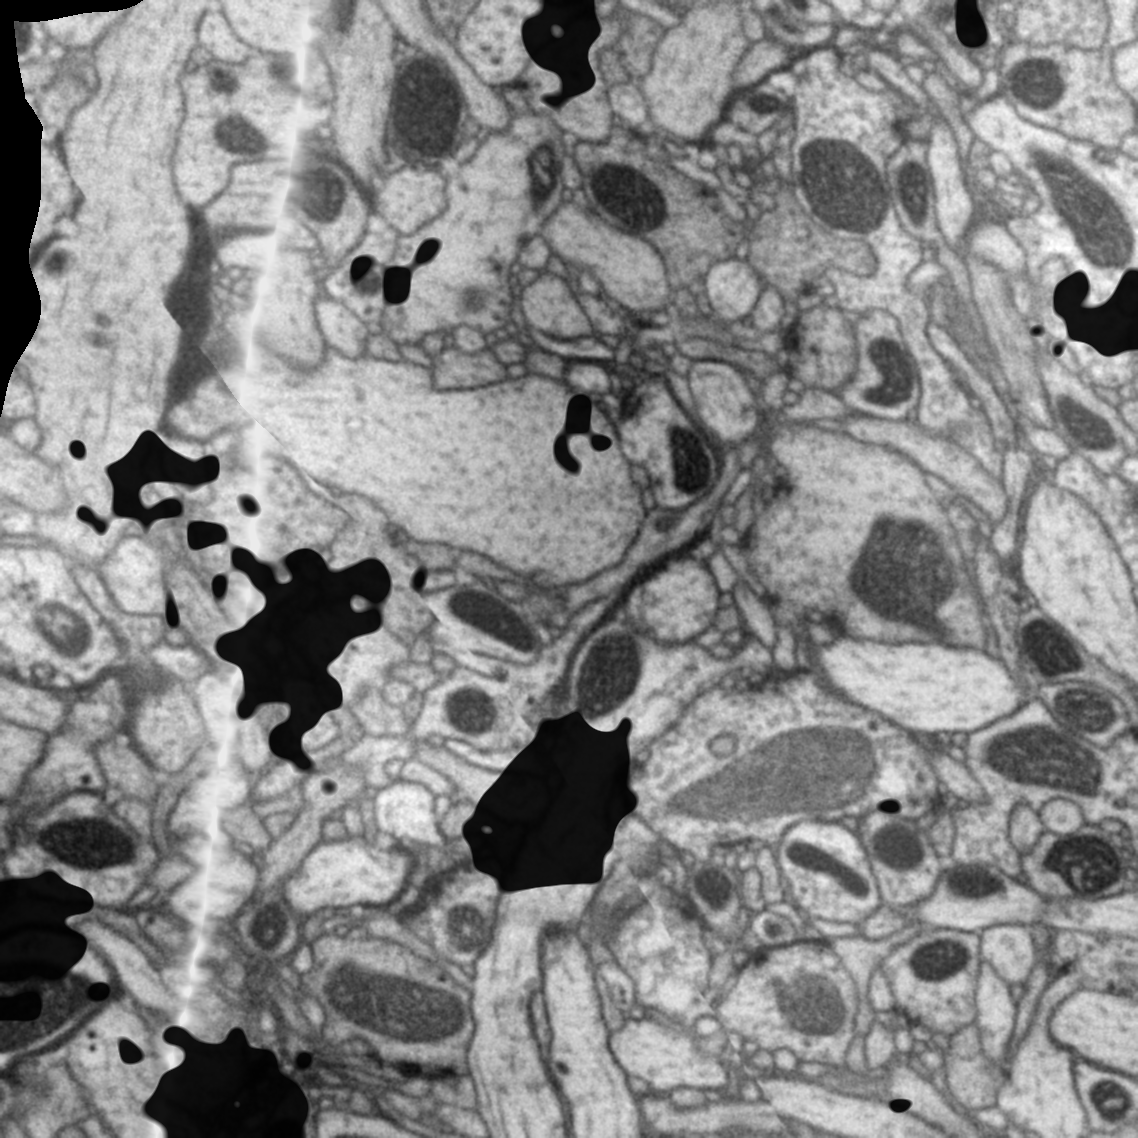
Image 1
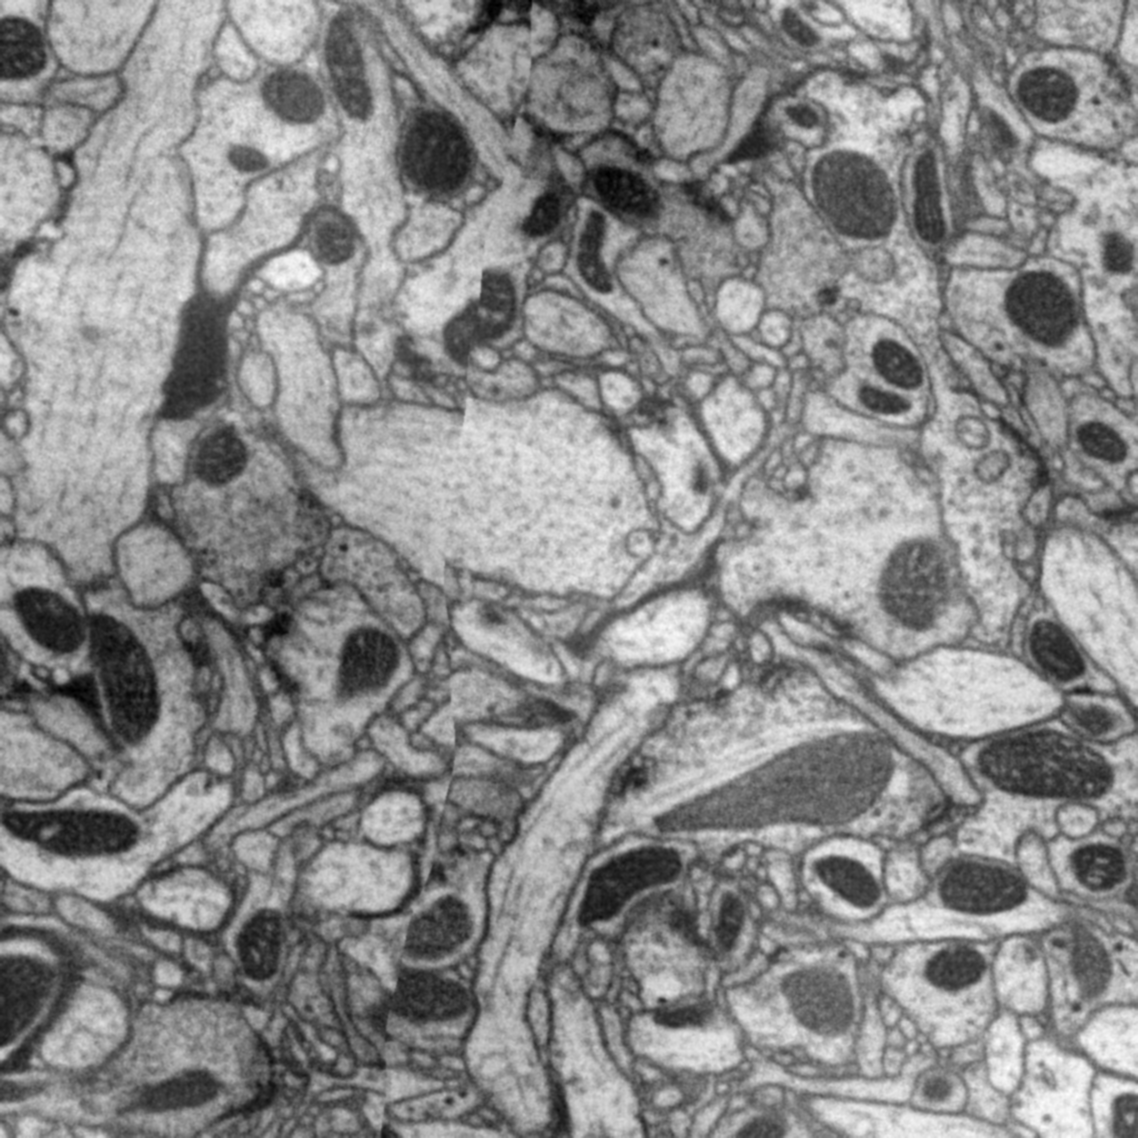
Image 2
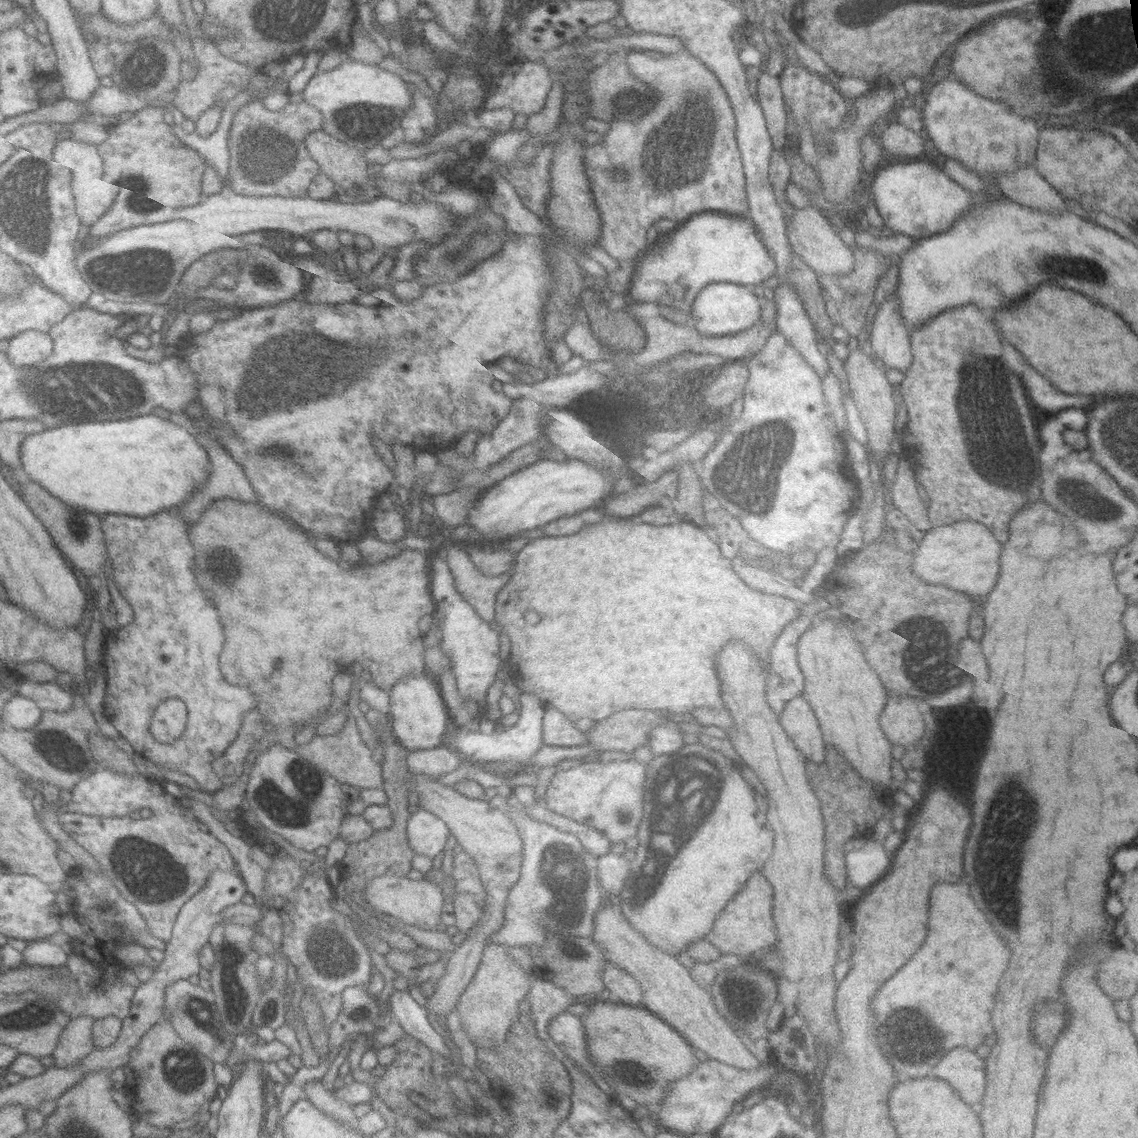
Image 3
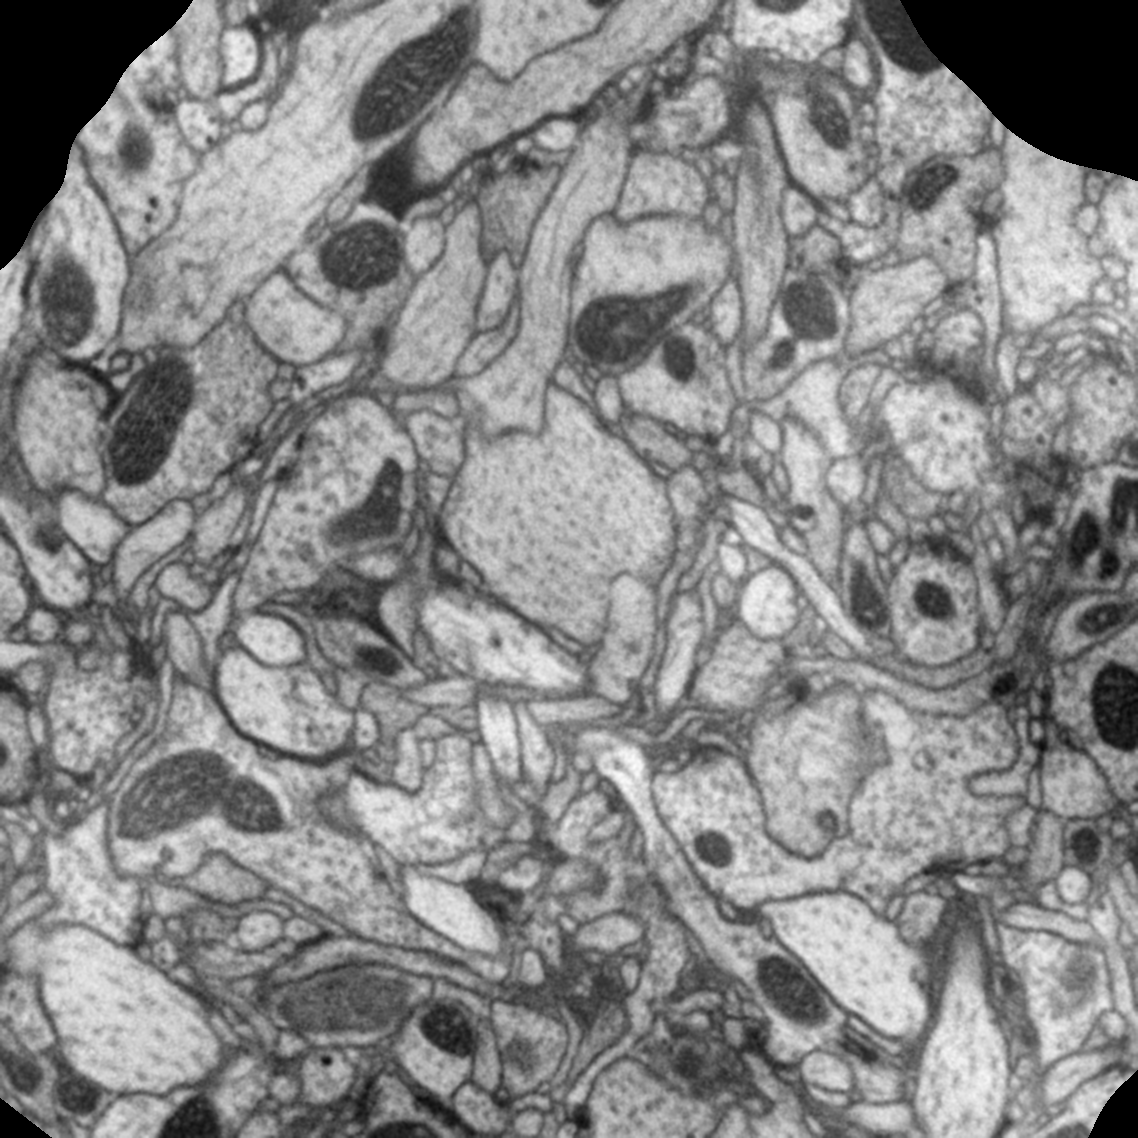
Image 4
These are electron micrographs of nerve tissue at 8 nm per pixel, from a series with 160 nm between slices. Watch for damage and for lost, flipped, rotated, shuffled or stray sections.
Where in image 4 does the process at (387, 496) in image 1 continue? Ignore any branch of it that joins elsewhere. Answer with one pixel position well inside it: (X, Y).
(546, 522)

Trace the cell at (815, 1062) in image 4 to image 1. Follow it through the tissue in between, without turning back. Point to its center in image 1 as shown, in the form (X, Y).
(1061, 817)

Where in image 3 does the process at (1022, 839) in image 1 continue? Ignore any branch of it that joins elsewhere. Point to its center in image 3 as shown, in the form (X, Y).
(23, 206)

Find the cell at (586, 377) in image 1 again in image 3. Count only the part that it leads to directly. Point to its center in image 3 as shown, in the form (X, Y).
(522, 741)

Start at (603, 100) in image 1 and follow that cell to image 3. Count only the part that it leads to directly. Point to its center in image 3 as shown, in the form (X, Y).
(635, 1051)

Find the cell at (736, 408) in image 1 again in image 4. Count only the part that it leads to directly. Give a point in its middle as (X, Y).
(767, 609)

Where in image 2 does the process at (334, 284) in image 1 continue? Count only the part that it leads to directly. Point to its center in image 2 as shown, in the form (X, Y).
(375, 339)

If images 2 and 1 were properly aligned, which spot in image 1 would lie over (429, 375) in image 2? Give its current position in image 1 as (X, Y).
(423, 340)

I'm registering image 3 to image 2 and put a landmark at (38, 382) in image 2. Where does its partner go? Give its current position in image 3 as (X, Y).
(1100, 711)

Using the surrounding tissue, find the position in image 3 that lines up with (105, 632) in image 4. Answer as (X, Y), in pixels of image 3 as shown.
(851, 187)

